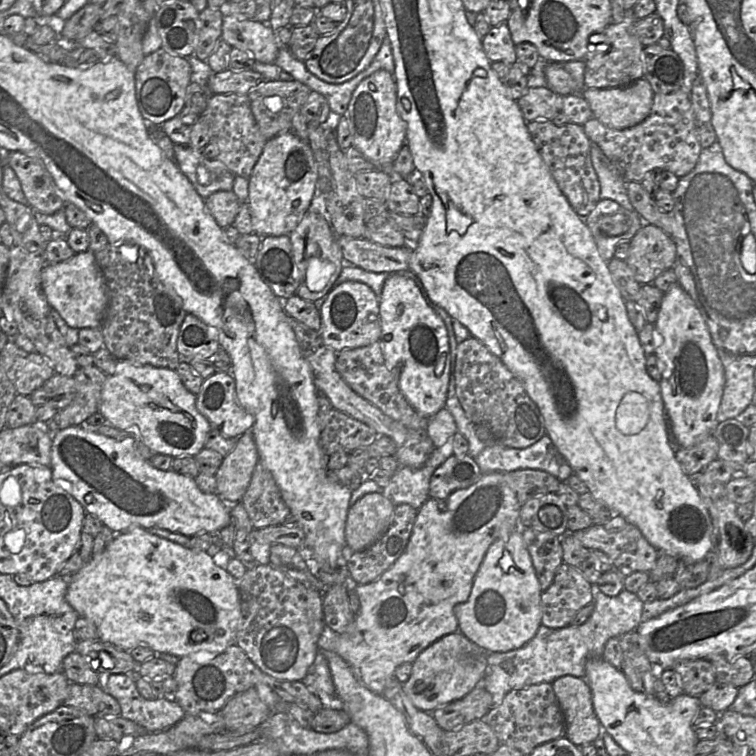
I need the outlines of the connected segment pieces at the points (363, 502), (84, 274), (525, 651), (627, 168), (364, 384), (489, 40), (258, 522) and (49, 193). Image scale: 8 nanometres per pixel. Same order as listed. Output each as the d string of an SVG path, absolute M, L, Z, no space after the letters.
M367 493L350 508L345 525L346 545L353 552L373 545L389 528L395 505L382 493Z
M92 251L75 253L71 258L46 264L41 271L41 286L49 305L72 328L100 328L108 306L104 276Z
M744 566L724 569L714 580L707 580L701 585L682 589L667 599L655 599L643 602L636 593L623 589L617 596L605 595L592 584L594 610L588 620L578 626L569 625L551 629L540 625L535 636L521 648L507 652L487 653L487 668L482 686L491 693L493 705L499 706L504 697L513 690L527 688L540 683L553 683L556 679L572 675L586 678L586 664L589 659L602 657L607 641L613 637L636 630L641 622L657 617L667 610L684 605L700 595L709 593L744 573Z
M682 89L670 94L654 94L649 116L635 126L613 129L604 125L595 117L591 117L583 124L583 129L588 139L600 147L626 181L641 182L645 174L653 169L670 171L681 178L694 169L702 151L694 125L690 95Z
M380 340L368 346L337 352L336 369L343 380L359 395L378 407L384 414L413 430L427 428L428 419L417 412L399 388L399 372L394 373L385 363Z
M507 23L491 27L482 37L483 50L491 62L501 61L508 65L517 62L514 45Z
M260 459L241 502L256 529L285 524L292 519L273 475Z
M9 152L6 164L16 174L24 196L32 210L50 215L64 208L66 202L60 197L50 173L40 159L26 155L23 152Z

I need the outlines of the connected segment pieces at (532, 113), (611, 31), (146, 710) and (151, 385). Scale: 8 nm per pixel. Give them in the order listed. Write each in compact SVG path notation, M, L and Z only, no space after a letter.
M531 86L517 99L517 104L526 122L550 120L562 112L562 97L548 87Z
M631 14L621 23L610 23L601 32L593 34L590 39L594 47L585 58L585 88L623 87L643 78L644 46L631 34L631 28L637 19Z
M126 674L109 675L105 692L118 701L121 717L137 723L148 733L166 730L186 715L176 701L143 698Z
M117 360L114 373L107 376L98 412L106 419L104 426L137 433L152 451L173 458L197 455L212 430L196 407L196 395L185 388L175 370L128 360Z

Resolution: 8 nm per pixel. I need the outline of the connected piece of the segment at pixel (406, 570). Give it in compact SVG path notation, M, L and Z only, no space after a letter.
M503 472L483 474L473 485L452 492L445 499L429 497L417 512L411 536L404 552L377 579L357 585L355 593L360 608L350 629L337 633L325 627L318 640L318 653L307 675L301 680L308 690L317 695L323 692L336 696L335 687L323 651L333 651L351 667L360 683L376 694L382 695L387 681L394 677L396 668L404 662L413 663L429 645L458 630L454 606L468 600L475 575L488 548L498 539L507 538L520 529L521 504L507 485Z

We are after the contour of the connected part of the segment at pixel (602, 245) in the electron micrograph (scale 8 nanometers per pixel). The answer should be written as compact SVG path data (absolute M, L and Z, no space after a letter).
M600 199L586 216L585 223L594 237L601 257L608 262L614 257L616 245L620 241L630 241L642 227L643 220L637 212L627 210L612 199Z

